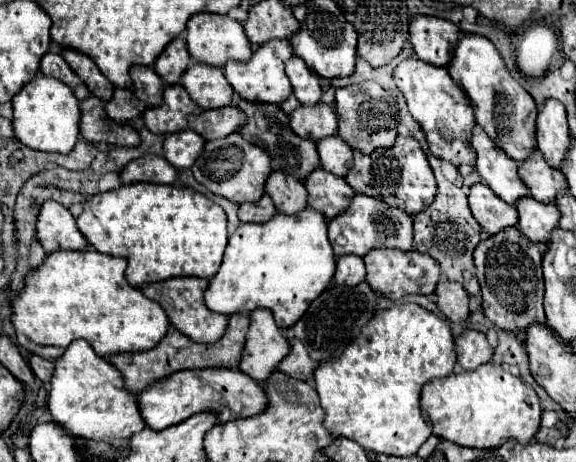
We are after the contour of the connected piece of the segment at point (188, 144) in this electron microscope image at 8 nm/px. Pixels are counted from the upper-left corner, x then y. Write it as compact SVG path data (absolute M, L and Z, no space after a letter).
M184 129L178 133L166 135L164 157L176 169L186 169L198 159L202 147L204 147L204 137L200 137L192 129Z

